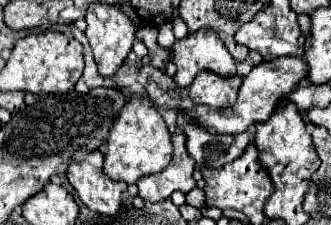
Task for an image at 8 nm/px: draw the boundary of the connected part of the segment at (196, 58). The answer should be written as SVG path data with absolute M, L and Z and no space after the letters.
M212 29L190 33L184 39L178 39L172 49L174 65L178 69L174 75L174 83L178 83L180 87L190 87L200 69L208 69L224 77L236 75L234 59Z

